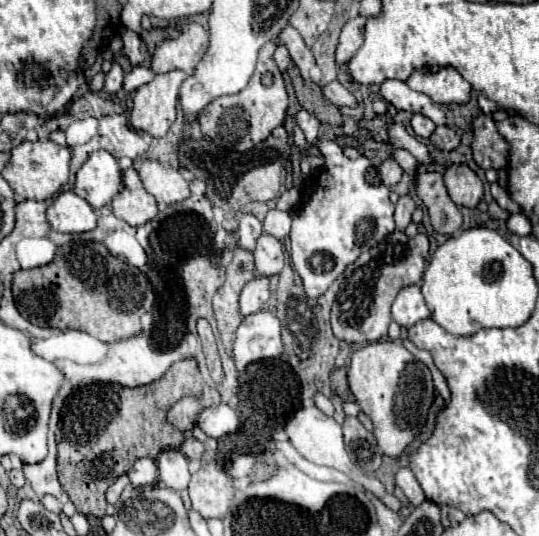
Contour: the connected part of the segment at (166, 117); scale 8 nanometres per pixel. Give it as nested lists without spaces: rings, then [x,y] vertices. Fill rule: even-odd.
[[[173,70],[171,74],[157,74],[153,82],[141,86],[133,96],[131,126],[147,132],[153,138],[167,134],[177,118],[177,94],[187,74]]]

